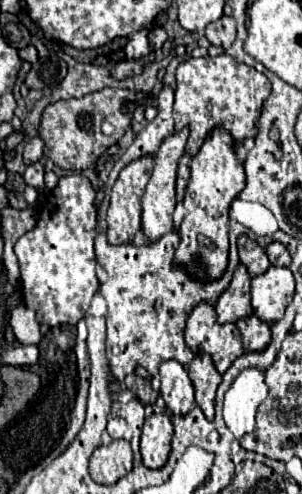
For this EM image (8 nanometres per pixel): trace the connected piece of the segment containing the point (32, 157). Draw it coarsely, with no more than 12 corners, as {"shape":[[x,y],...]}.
{"shape":[[42,138],[24,144],[24,164],[34,164],[42,158]]}

